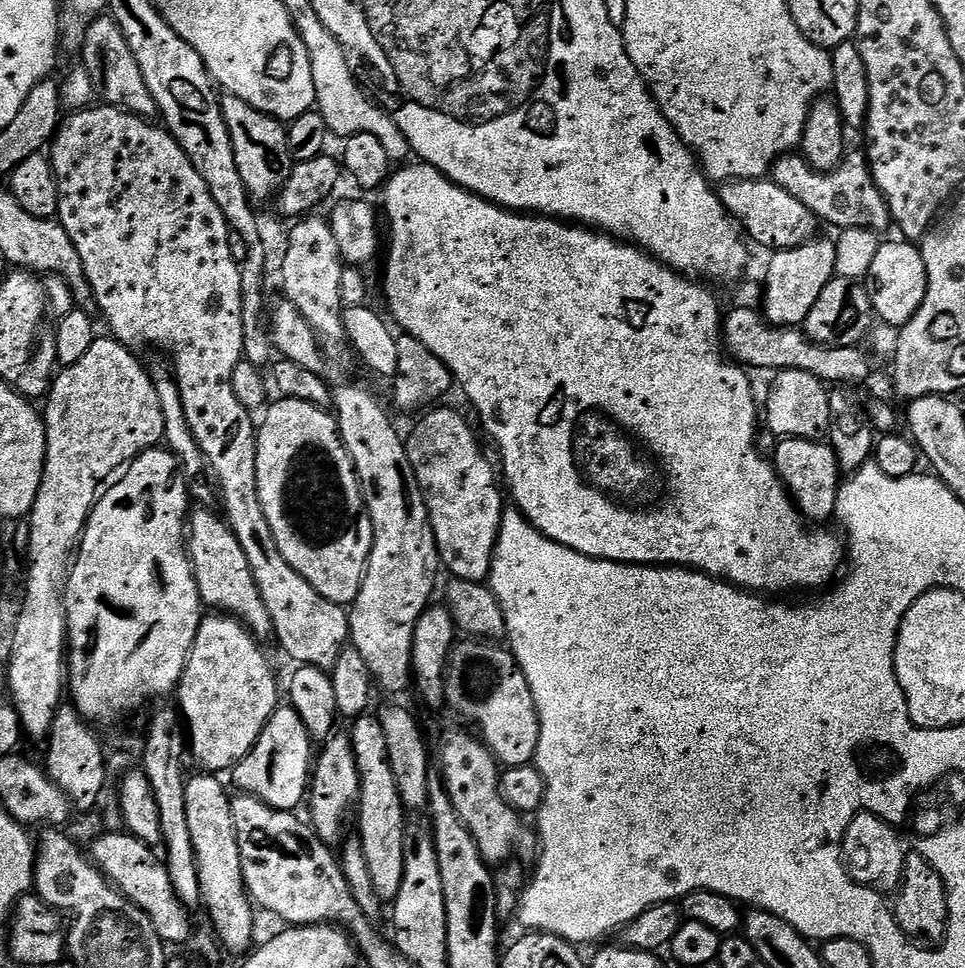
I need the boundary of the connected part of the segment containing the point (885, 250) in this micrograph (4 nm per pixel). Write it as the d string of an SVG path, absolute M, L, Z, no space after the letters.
M912 242L900 244L881 243L872 262L867 280L869 296L872 297L872 311L875 319L889 324L893 330L899 330L918 314L922 302L926 298L928 275L926 262L922 258L919 247Z

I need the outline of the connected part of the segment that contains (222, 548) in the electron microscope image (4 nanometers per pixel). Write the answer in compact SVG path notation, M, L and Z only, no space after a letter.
M204 508L197 512L195 509L186 524L186 551L192 561L200 599L207 607L216 606L215 609L235 617L250 618L254 614L254 604L261 603L261 592L241 543L228 527L227 519L217 516Z

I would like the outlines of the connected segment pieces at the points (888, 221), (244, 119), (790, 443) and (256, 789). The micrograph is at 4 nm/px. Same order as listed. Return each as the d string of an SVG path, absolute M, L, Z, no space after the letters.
M849 151L839 168L827 174L815 172L803 156L791 152L773 164L770 178L782 186L782 190L794 194L798 202L802 202L814 213L817 221L824 223L825 220L826 223L833 224L836 230L868 228L880 234L884 227L892 224L892 216L888 213L878 186L871 178L867 155L863 151Z
M225 95L220 101L220 108L230 130L238 174L242 176L249 197L256 202L266 199L267 196L275 197L290 178L294 163L288 152L288 133L285 125L272 116L258 111L254 106L242 102L237 96Z
M784 438L779 441L774 455L774 467L780 480L788 489L800 515L805 521L820 526L823 520L832 520L836 514L836 503L842 483L842 473L838 466L838 458L834 454L831 443L820 440L794 440Z
M286 704L277 707L255 747L248 752L246 759L234 767L230 777L242 787L239 789L243 793L258 797L274 809L293 811L307 795L313 760L314 742L302 718L291 705Z

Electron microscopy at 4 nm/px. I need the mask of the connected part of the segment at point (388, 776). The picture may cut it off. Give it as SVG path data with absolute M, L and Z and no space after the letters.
M360 715L351 721L352 732L350 739L352 748L356 752L356 769L360 775L360 798L358 801L358 813L360 812L360 831L358 837L365 850L366 865L369 866L370 876L373 879L373 888L384 902L395 901L398 890L402 886L402 874L404 873L404 826L406 823L406 809L402 798L398 794L398 782L394 778L392 763L386 754L386 734L382 734L382 726L375 715Z

